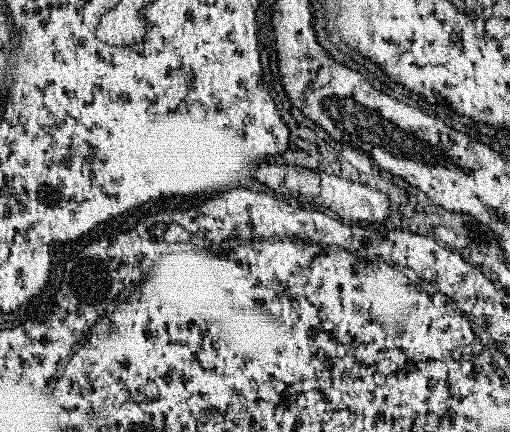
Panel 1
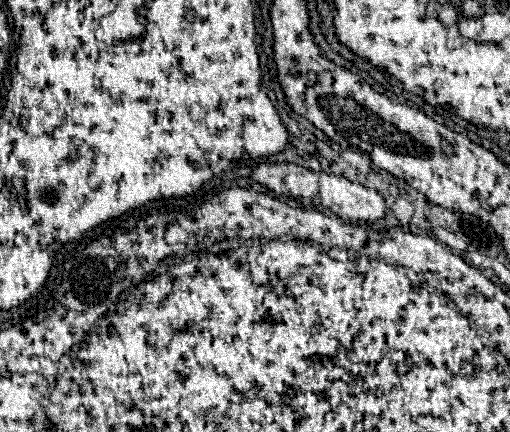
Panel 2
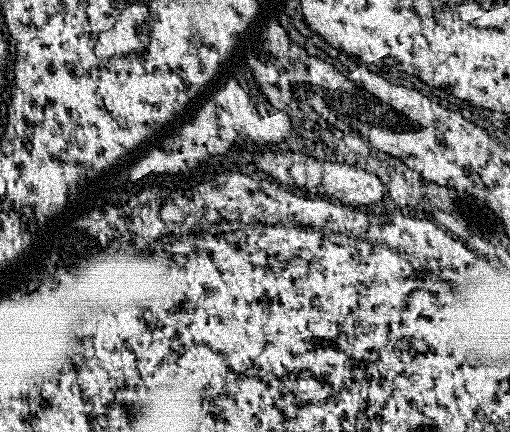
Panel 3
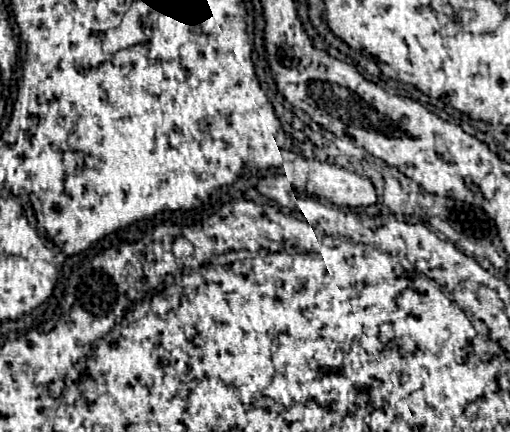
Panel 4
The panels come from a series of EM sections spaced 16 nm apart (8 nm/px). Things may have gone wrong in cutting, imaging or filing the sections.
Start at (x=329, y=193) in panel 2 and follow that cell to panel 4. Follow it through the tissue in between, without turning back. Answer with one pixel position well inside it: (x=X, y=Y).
(x=327, y=182)

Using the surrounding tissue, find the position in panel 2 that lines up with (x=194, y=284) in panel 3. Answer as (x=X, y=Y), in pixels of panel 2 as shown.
(x=198, y=305)

